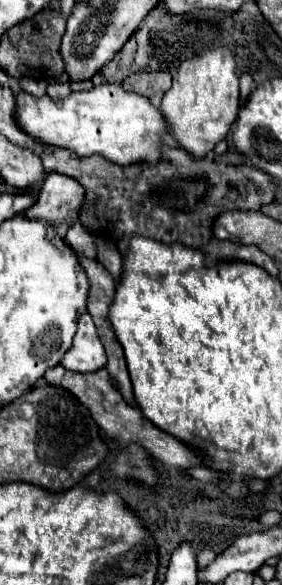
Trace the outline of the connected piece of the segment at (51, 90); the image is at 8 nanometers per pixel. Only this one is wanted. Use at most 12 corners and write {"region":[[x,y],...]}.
{"region":[[53,82],[47,86],[47,96],[61,100],[71,94],[69,84]]}

